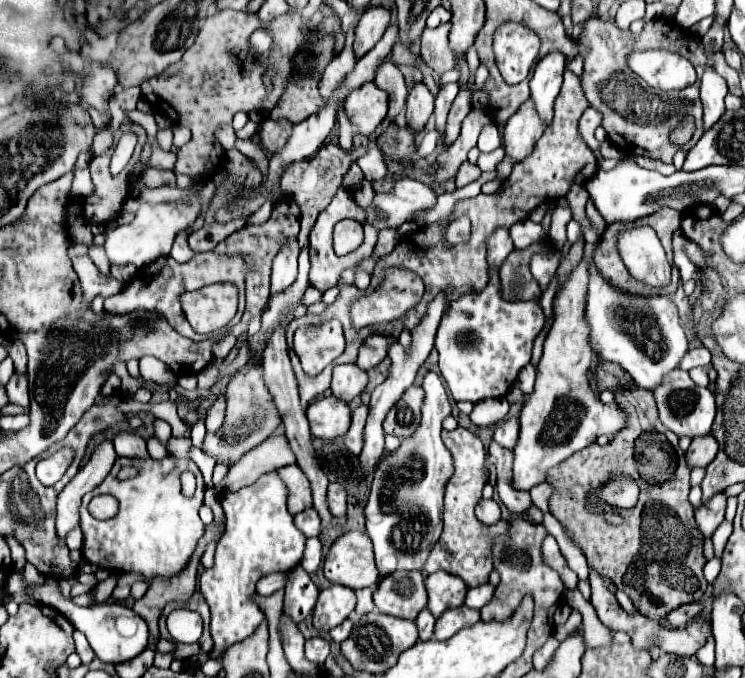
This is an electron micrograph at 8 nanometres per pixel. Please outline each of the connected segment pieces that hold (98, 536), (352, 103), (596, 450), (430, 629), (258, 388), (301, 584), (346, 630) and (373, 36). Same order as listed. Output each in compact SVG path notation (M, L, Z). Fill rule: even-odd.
M166 456L164 460L132 460L132 458L116 458L114 468L104 478L100 486L88 492L82 498L80 506L80 526L84 532L82 556L104 570L120 570L134 572L144 578L144 582L152 582L156 578L170 580L180 574L190 562L198 542L204 534L204 522L198 516L200 506L204 504L204 480L198 466L186 466L186 460L178 460L174 456ZM122 466L134 466L138 470L136 476L118 480L116 474ZM192 472L196 476L198 488L192 498L184 498L180 492L180 474ZM96 494L112 494L120 502L120 510L110 520L96 520L88 512L88 502Z
M366 82L346 96L344 108L358 132L368 136L386 118L388 96L374 82Z
M598 362L590 374L590 384L602 390L612 390L618 408L626 414L626 426L610 440L606 446L586 446L586 450L576 452L570 460L558 464L548 474L548 482L556 488L550 498L552 514L568 530L568 534L580 544L582 552L592 566L602 576L610 578L618 590L626 592L640 614L646 614L650 620L664 620L664 614L680 608L682 604L702 600L708 582L702 574L706 564L704 558L704 538L694 520L694 506L688 500L690 492L690 466L686 462L684 450L678 446L678 436L672 430L666 430L658 418L658 406L650 390L638 388L630 374L612 362ZM642 432L664 434L670 446L676 452L678 466L674 476L662 484L648 484L640 478L634 466L634 440ZM614 474L626 474L634 478L640 486L638 504L624 512L626 524L612 526L604 518L592 516L586 508L586 492L596 490L602 482L608 482ZM658 550L658 554L654 554Z
M424 608L424 610L418 614L418 618L416 618L414 622L416 622L416 626L418 626L420 640L430 640L432 634L434 634L434 622L436 622L434 616L430 614L430 610Z
M244 366L240 368L226 388L226 420L224 426L216 434L206 434L204 452L218 462L238 460L244 452L262 444L280 424L278 414L270 414L270 394L262 386L262 370L260 366Z
M296 568L288 576L286 594L284 594L284 614L294 622L300 624L312 610L318 600L318 588L304 572L304 568Z
M346 620L346 622L342 622L340 626L336 626L336 628L332 628L330 630L330 636L332 636L332 640L334 642L344 642L344 638L350 634L350 630L352 630L352 622L350 620Z
M384 6L366 8L356 28L356 42L354 42L356 58L362 58L366 52L374 48L374 44L384 36L386 28L390 26L390 20L392 20L390 10L386 10Z

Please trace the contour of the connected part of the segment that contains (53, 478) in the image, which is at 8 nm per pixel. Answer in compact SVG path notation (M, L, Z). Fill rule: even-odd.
M68 444L62 446L62 448L56 450L54 454L46 456L46 458L42 458L42 460L38 462L38 466L36 466L36 476L38 476L38 480L40 480L42 484L46 484L46 486L56 484L56 482L62 478L62 474L66 472L66 468L70 466L72 460L74 460L74 448L68 446Z

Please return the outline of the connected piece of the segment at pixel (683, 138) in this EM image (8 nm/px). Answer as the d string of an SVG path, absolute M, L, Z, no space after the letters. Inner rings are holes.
M686 116L686 120L678 125L670 134L670 140L677 146L687 143L693 135L695 129L694 119L692 116Z

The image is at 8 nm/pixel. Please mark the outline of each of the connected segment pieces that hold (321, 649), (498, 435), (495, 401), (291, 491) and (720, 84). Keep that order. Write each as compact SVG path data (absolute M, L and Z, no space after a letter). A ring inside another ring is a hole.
M316 636L306 640L306 658L310 662L324 662L330 656L330 644L328 640Z
M510 418L510 420L504 420L502 424L498 424L498 428L494 430L494 440L506 448L506 450L512 450L516 446L516 440L518 440L518 418Z
M490 398L476 402L470 420L474 426L492 426L506 418L508 414L508 402L506 398Z
M284 466L278 470L278 476L288 488L288 512L294 516L306 508L312 506L312 496L310 496L310 482L304 476L304 472L296 466Z
M706 68L700 84L700 96L704 104L704 132L710 126L714 126L714 122L718 122L718 118L722 118L722 114L726 112L724 108L726 94L728 94L726 82L714 70Z

